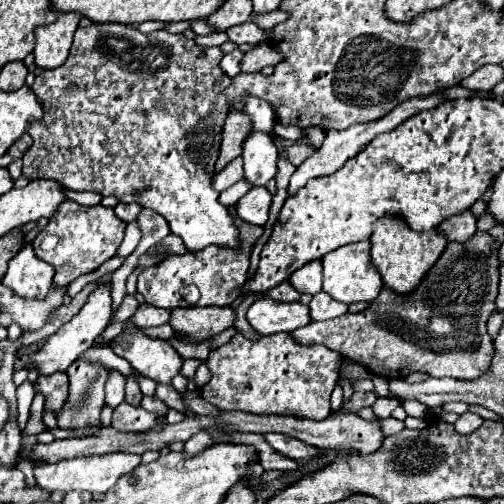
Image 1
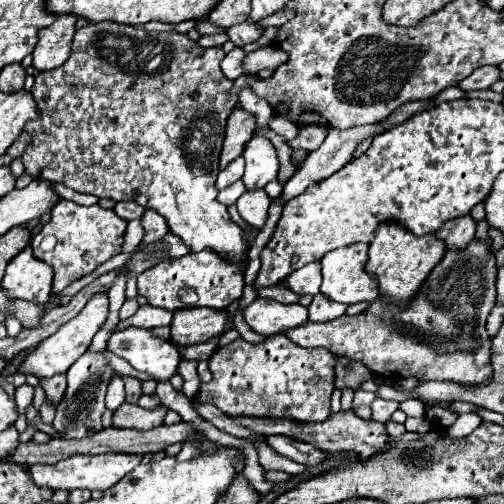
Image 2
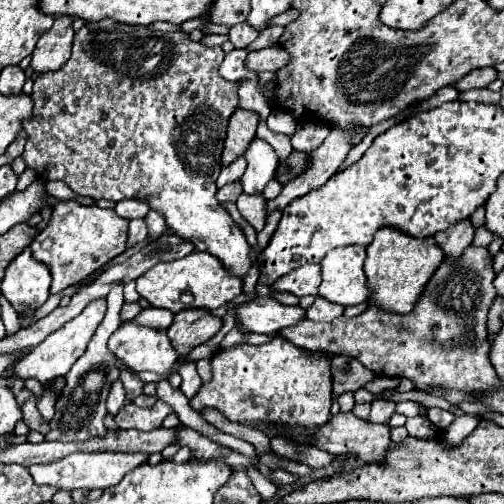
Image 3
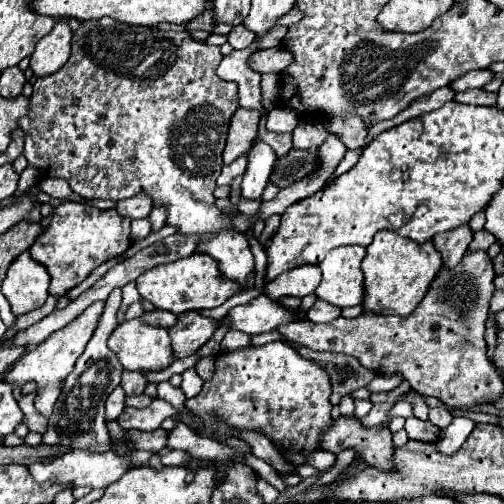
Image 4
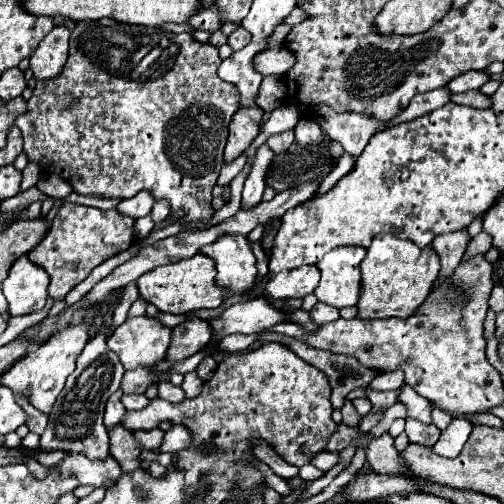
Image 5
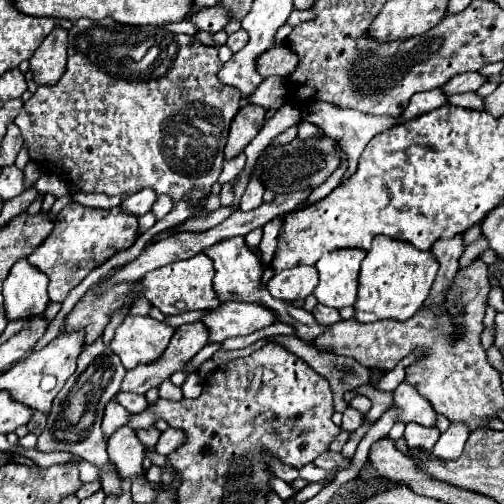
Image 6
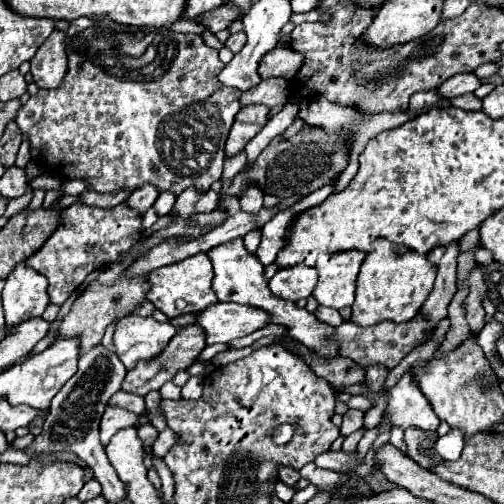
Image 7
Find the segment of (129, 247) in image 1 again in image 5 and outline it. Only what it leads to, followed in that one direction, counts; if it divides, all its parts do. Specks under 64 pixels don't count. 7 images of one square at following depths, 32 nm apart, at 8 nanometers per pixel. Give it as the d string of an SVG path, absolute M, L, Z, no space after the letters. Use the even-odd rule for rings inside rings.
M146 216L146 218L138 218L136 222L134 222L134 238L146 238L150 232L152 232L152 228L154 228L154 224L152 224L152 218L150 216Z

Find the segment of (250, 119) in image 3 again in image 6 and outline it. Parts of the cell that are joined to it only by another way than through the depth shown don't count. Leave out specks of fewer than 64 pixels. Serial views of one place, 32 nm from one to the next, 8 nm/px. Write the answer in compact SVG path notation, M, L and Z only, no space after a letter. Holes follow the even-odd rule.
M254 104L242 106L238 110L238 114L234 116L232 126L230 126L228 144L224 148L226 160L232 160L244 152L244 148L250 144L250 140L260 132L260 128L264 124L264 116L266 116L266 110L260 106L254 106Z

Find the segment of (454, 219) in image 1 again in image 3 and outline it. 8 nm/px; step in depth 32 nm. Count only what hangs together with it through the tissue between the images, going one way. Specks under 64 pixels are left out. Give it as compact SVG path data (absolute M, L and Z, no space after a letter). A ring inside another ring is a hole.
M466 218L466 220L460 220L458 224L450 224L444 232L438 232L434 236L438 240L438 244L444 248L444 254L446 256L460 256L460 252L472 244L472 238L474 238L474 226L472 222Z

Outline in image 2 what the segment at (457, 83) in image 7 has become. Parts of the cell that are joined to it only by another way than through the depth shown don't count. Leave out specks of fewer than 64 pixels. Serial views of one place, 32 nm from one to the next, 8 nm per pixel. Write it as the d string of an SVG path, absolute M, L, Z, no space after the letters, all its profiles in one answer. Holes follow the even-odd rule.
M484 66L472 72L468 78L464 78L458 86L462 90L488 90L500 78L502 78L502 70L498 66Z

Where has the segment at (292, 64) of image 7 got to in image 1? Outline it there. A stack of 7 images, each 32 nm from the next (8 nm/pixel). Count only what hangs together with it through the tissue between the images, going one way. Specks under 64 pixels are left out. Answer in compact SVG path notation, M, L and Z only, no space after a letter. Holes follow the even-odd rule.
M262 42L244 54L240 68L242 72L260 72L264 66L274 66L280 60L282 56L268 42Z

